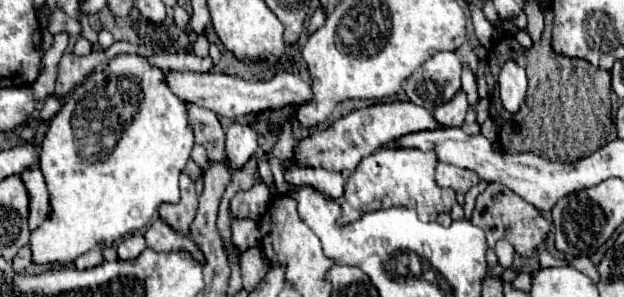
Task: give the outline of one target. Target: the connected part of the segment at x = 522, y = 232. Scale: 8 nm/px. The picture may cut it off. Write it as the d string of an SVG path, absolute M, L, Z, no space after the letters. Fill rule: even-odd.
M488 183L488 187L478 195L472 213L472 223L486 233L490 247L494 247L500 239L508 239L514 245L516 253L524 257L530 257L550 231L550 223L544 219L540 211L536 211L530 203L526 203L522 197L518 197L514 191L500 183Z

